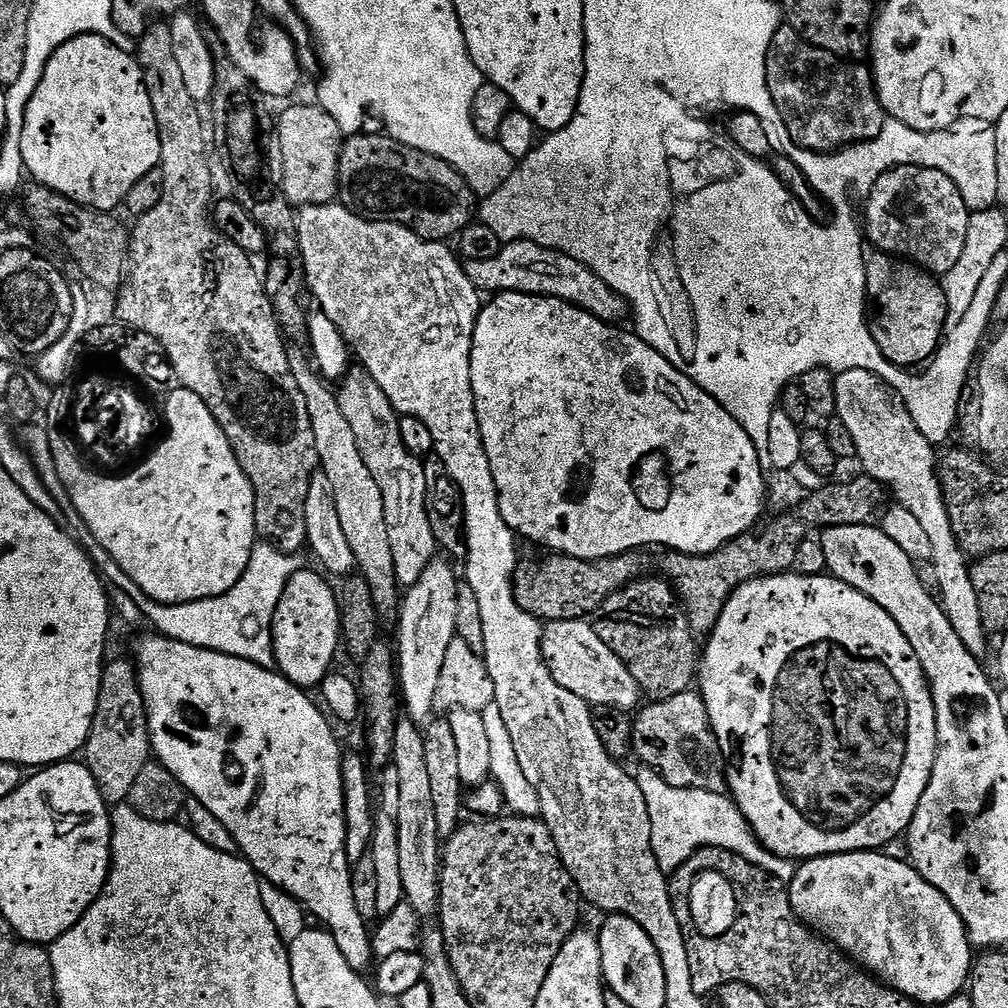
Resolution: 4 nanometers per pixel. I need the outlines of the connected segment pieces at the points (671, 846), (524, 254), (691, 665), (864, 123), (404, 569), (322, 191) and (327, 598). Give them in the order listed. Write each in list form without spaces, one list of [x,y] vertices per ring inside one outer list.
[[[641,767],[639,771],[635,773],[635,778],[650,810],[652,849],[660,869],[665,874],[675,872],[701,848],[725,848],[727,852],[733,852],[746,858],[751,864],[757,864],[775,880],[790,882],[796,877],[797,861],[774,854],[761,844],[746,818],[740,813],[740,807],[735,800],[719,792],[675,788],[666,783],[664,777],[652,768]]]
[[[513,240],[505,243],[498,258],[489,258],[486,262],[467,261],[466,271],[472,279],[472,285],[484,294],[499,294],[501,292],[525,292],[531,296],[553,296],[565,300],[576,308],[594,314],[607,324],[619,325],[620,320],[629,319],[628,303],[622,299],[594,270],[582,266],[574,258],[552,248],[543,248],[529,240]]]
[[[641,578],[633,580],[622,590],[610,594],[606,602],[594,613],[594,627],[598,638],[622,658],[622,662],[634,674],[634,678],[640,683],[643,695],[649,701],[665,700],[674,698],[674,694],[682,694],[693,687],[698,676],[698,641],[692,633],[692,627],[688,621],[688,613],[676,594],[675,588],[663,578],[647,580]]]
[[[782,26],[768,51],[768,89],[778,114],[800,148],[831,154],[854,144],[867,144],[882,134],[886,113],[867,67],[848,63],[806,42],[793,28]]]
[[[356,366],[349,371],[339,385],[338,395],[342,414],[346,414],[346,422],[350,422],[354,429],[354,438],[358,438],[362,462],[366,462],[370,474],[374,474],[374,482],[378,482],[378,490],[382,490],[382,502],[386,506],[386,530],[390,530],[390,548],[394,550],[396,578],[405,589],[413,588],[422,578],[426,566],[430,566],[430,562],[438,556],[438,545],[427,516],[426,474],[421,457],[415,456],[406,446],[406,442],[402,442],[400,416],[394,410],[390,398],[386,398],[386,394],[382,392],[382,386],[378,386],[378,382],[374,382],[372,375],[365,372],[363,367]]]
[[[296,104],[278,116],[284,197],[294,206],[331,204],[337,199],[336,191],[342,188],[340,152],[346,137],[324,108],[312,104]]]
[[[304,566],[292,575],[290,582],[286,582],[286,590],[282,590],[272,623],[272,652],[276,655],[276,668],[291,684],[305,690],[319,689],[333,671],[336,651],[342,648],[341,597],[337,589],[335,592],[328,585],[329,577],[316,572]]]

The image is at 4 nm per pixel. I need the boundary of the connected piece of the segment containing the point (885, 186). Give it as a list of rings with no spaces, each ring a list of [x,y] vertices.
[[[904,164],[901,168],[882,174],[882,178],[874,182],[871,192],[867,193],[866,200],[868,205],[862,208],[862,224],[866,229],[867,243],[873,249],[907,260],[937,278],[943,278],[958,263],[958,257],[966,247],[966,226],[970,226],[970,210],[958,186],[954,186],[946,174],[933,168]]]

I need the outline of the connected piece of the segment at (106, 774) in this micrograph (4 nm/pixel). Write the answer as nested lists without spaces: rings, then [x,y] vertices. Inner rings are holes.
[[[109,659],[105,663],[104,673],[102,674],[96,717],[88,735],[88,742],[82,749],[82,756],[87,763],[90,774],[94,774],[94,782],[98,782],[98,790],[109,806],[127,801],[130,790],[134,790],[134,781],[138,778],[138,774],[142,774],[145,766],[149,764],[152,755],[152,736],[148,732],[148,711],[144,705],[144,695],[140,689],[139,671],[131,659]]]

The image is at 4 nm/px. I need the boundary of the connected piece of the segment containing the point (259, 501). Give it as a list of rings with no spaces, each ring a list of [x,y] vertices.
[[[157,22],[152,24],[144,35],[139,37],[138,47],[134,53],[140,62],[140,68],[144,72],[144,81],[150,94],[150,106],[154,106],[154,118],[160,127],[160,162],[158,171],[164,175],[164,193],[162,202],[150,210],[150,214],[139,217],[135,221],[136,229],[133,227],[130,232],[130,271],[126,276],[126,283],[119,289],[120,297],[116,300],[116,312],[121,325],[134,328],[137,332],[150,334],[163,346],[168,355],[168,361],[172,364],[172,375],[178,381],[179,387],[188,388],[214,414],[218,426],[226,434],[246,478],[250,478],[250,486],[254,490],[256,499],[256,531],[261,541],[272,544],[283,552],[299,553],[308,543],[306,528],[306,496],[310,494],[310,482],[312,476],[320,466],[320,455],[314,444],[314,426],[310,422],[310,410],[306,406],[306,398],[302,390],[298,388],[298,382],[292,373],[292,367],[288,361],[289,349],[284,349],[286,337],[280,331],[280,323],[276,321],[276,312],[272,309],[272,299],[268,296],[268,289],[265,281],[256,273],[253,257],[243,252],[238,246],[234,246],[232,240],[227,240],[224,233],[216,227],[210,209],[214,204],[212,196],[212,168],[208,165],[208,132],[204,129],[206,116],[200,113],[201,105],[190,95],[186,81],[182,78],[182,69],[178,67],[178,58],[174,55],[174,37],[170,34],[171,23]]]

